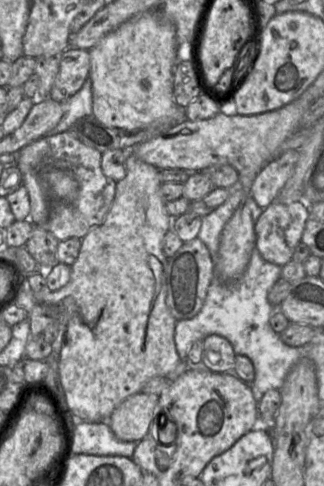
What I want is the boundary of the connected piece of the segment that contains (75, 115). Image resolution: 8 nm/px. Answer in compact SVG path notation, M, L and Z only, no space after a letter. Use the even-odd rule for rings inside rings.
M90 76L76 94L61 103L64 114L57 126L47 135L69 131L77 120L93 114L92 81Z

